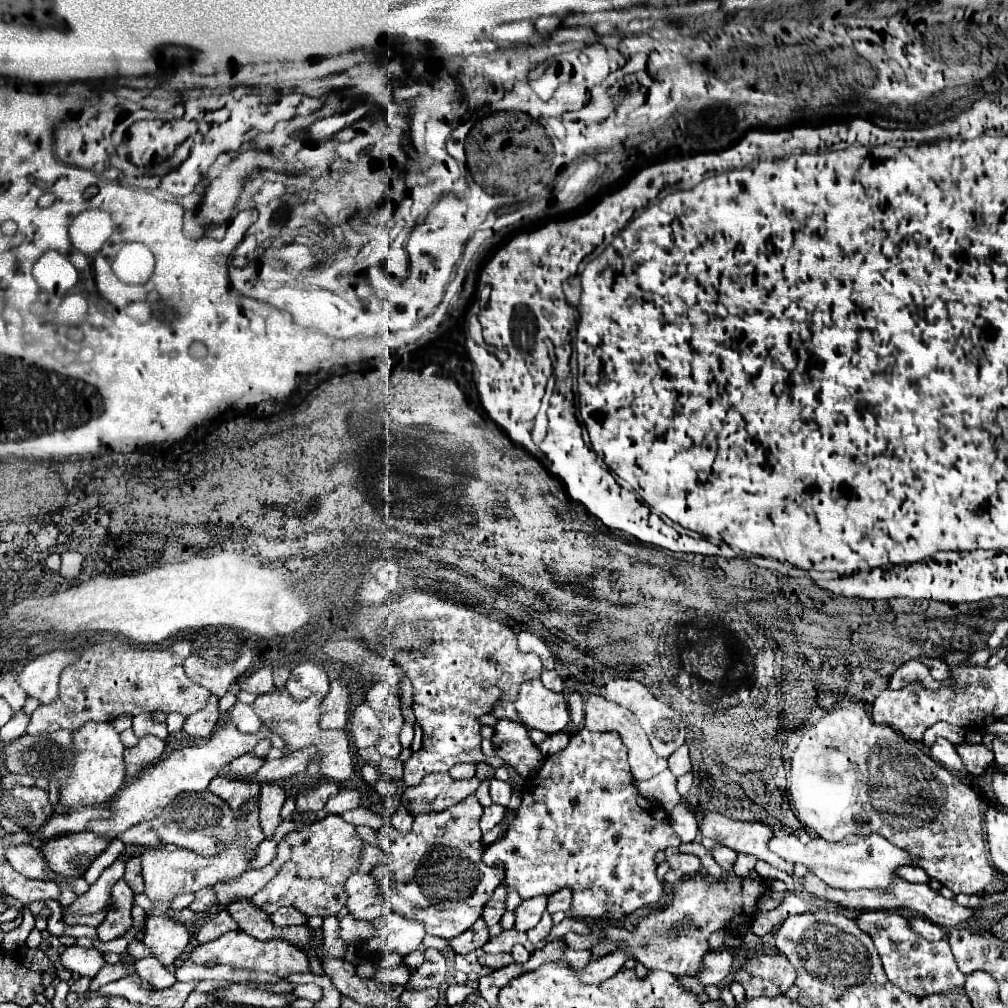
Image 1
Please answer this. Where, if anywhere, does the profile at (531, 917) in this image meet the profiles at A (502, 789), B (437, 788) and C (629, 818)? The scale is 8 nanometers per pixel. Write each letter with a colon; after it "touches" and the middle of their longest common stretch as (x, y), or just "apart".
A: apart
B: apart
C: touches (535, 896)

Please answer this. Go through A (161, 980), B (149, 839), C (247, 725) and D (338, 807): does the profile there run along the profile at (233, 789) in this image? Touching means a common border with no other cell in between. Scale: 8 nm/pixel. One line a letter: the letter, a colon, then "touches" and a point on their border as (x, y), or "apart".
A: apart
B: touches (228, 803)
C: apart
D: apart

